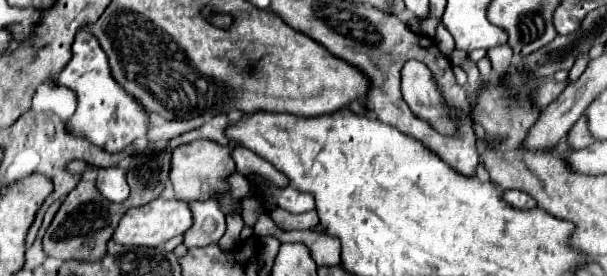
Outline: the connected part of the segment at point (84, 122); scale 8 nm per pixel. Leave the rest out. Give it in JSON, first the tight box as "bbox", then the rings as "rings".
{"bbox":[52,28,150,154],"rings":[[[80,28],[74,38],[72,58],[70,58],[68,66],[58,76],[54,76],[52,82],[56,86],[64,86],[76,94],[78,108],[66,120],[66,130],[72,136],[84,138],[110,154],[118,154],[124,148],[128,148],[138,136],[146,136],[146,132],[150,128],[148,112],[144,110],[144,106],[140,106],[140,102],[136,98],[132,98],[112,78],[112,70],[108,66],[108,58],[104,54],[104,50],[100,48],[98,40],[92,34],[88,34],[84,28]]]}

